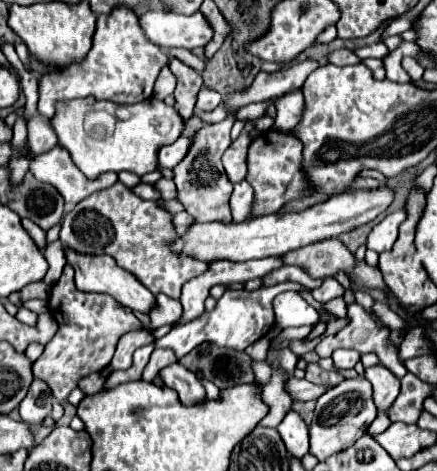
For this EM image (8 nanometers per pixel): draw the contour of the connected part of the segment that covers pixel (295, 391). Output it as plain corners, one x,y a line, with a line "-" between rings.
291,377
287,381
287,387
285,391
289,393
289,397
293,401
311,401
311,399
319,399
327,389
325,387
319,387
315,383
309,383
307,379
297,379
297,377

